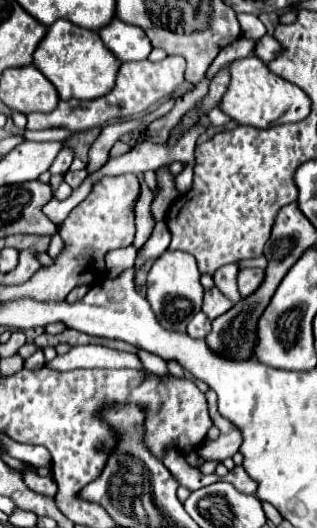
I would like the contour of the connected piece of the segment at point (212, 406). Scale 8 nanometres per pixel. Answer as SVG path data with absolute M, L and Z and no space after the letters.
M209 388L205 392L205 396L207 396L207 402L209 402L209 414L213 418L213 424L221 430L221 434L219 434L217 440L205 440L205 444L197 452L205 460L225 460L225 458L231 458L239 450L239 444L243 442L243 436L241 436L239 428L235 428L235 424L231 424L223 416L219 416L215 392L211 392L211 388Z

